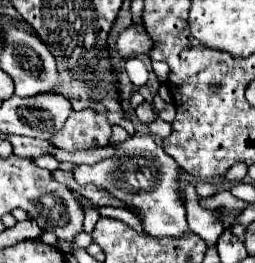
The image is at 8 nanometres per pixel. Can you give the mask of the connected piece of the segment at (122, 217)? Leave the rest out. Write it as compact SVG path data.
M97 207L97 209L99 209L99 213L101 213L103 217L119 219L119 221L127 223L131 229L135 229L137 233L145 235L145 231L141 231L141 221L137 219L135 213L131 213L131 211L127 211L127 209L117 209L117 207Z

